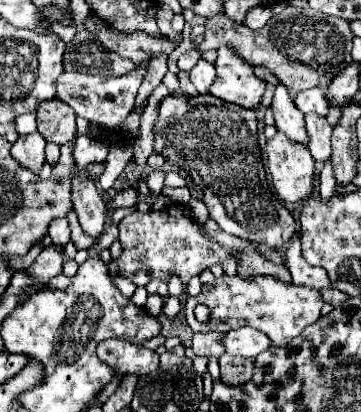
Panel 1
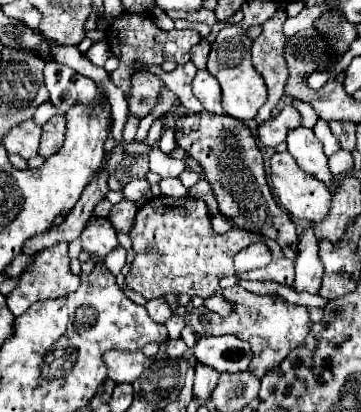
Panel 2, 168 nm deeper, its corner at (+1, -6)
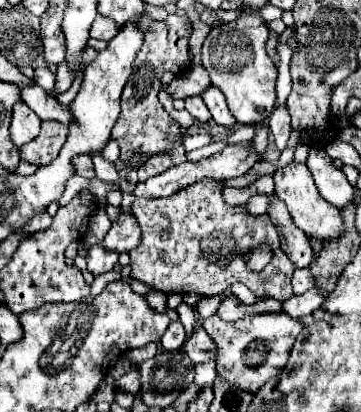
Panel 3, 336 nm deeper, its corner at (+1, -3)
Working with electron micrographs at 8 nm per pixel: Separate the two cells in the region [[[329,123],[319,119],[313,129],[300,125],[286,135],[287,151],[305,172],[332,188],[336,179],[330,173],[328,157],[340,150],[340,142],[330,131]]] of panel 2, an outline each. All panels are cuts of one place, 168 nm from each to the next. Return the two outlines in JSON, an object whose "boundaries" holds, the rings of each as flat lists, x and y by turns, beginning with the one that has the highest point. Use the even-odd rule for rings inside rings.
{"boundaries":[[[319,119,319,122,314,126,313,131,316,138,322,144,325,156,330,157,340,150,340,142,336,136,330,131,329,123]],[[303,125,293,128,288,131,285,142,287,151,302,170,319,178,327,187,334,186,336,179,330,173,328,157,325,156,323,146,314,135,313,129]]]}

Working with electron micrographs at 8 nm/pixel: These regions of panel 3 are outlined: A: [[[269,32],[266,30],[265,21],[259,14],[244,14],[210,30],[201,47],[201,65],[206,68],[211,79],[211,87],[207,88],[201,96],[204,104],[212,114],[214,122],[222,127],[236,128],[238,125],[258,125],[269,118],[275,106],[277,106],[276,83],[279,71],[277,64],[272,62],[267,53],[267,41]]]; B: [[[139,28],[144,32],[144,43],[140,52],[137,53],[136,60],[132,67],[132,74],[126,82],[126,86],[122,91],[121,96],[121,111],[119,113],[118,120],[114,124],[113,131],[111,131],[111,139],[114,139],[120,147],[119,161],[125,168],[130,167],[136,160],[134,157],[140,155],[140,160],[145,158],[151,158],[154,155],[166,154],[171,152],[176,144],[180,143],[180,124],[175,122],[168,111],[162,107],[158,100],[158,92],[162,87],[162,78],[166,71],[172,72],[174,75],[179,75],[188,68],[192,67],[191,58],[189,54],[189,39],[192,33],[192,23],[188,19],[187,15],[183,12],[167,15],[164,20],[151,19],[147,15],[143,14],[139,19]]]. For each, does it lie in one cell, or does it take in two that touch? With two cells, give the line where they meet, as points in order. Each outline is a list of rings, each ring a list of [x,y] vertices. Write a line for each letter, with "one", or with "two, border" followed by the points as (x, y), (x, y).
A: two, border (211, 86), (215, 86), (221, 92), (229, 111), (238, 124)
B: one

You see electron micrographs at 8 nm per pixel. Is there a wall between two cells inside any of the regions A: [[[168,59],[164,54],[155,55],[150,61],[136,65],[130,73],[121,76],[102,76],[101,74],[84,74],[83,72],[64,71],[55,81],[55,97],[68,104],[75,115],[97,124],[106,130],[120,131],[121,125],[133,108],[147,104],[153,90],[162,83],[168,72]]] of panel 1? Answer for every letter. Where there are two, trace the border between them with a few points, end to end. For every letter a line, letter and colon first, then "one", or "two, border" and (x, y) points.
A: two, border (148, 61), (140, 86), (136, 92), (134, 107)

